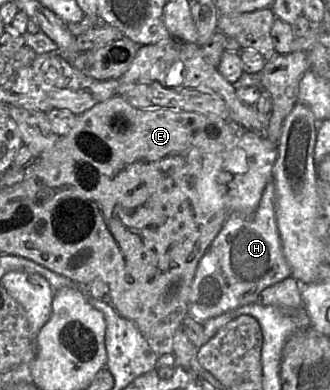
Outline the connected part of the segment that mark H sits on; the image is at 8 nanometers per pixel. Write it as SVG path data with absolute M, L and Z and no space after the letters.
M270 180L255 211L229 214L200 260L192 281L188 316L196 322L202 324L210 318L258 302L264 289L291 277L277 227L275 203L275 184Z

